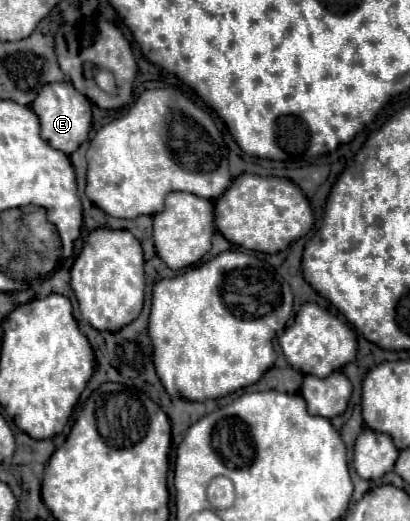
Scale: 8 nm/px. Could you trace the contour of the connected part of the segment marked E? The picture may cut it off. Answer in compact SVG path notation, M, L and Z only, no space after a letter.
M51 83L45 85L37 99L33 101L31 109L37 113L41 121L41 137L53 147L67 155L71 155L89 135L91 129L91 103L85 95L81 95L71 83Z

